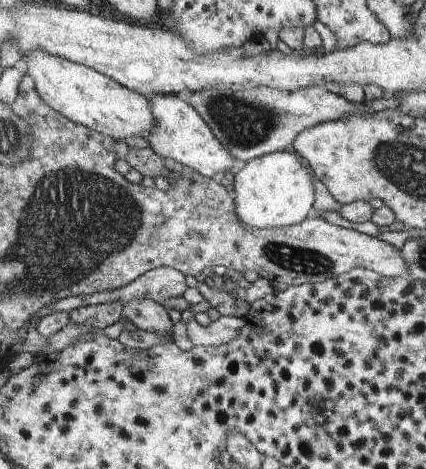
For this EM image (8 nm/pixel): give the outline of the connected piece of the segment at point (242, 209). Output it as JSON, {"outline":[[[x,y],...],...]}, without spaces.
{"outline":[[[293,149],[256,158],[243,164],[234,175],[236,212],[246,227],[272,229],[298,225],[315,209],[315,174]]]}

